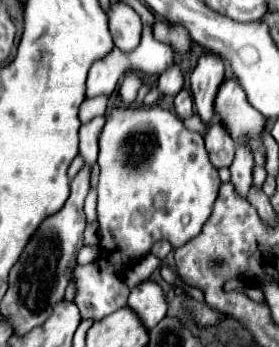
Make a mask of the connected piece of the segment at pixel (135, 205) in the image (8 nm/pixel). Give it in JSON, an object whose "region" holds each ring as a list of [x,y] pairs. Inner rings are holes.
{"region":[[[117,108],[107,114],[107,122],[99,136],[99,160],[101,174],[97,184],[97,222],[101,234],[101,256],[87,266],[77,266],[73,276],[77,280],[77,296],[75,304],[79,306],[81,318],[101,320],[107,314],[123,308],[127,304],[129,288],[123,280],[123,268],[127,262],[143,258],[149,254],[149,248],[157,240],[169,240],[173,248],[183,246],[187,240],[197,236],[203,224],[209,220],[213,202],[219,192],[219,174],[217,168],[209,162],[205,152],[203,136],[199,132],[191,132],[183,126],[183,122],[159,108]]]}

